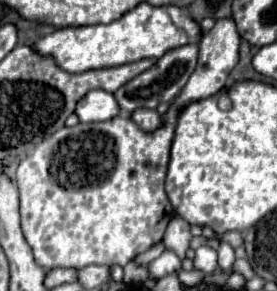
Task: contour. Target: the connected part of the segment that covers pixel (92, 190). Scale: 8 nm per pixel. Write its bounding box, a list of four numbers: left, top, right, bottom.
[16,19,240,269]

